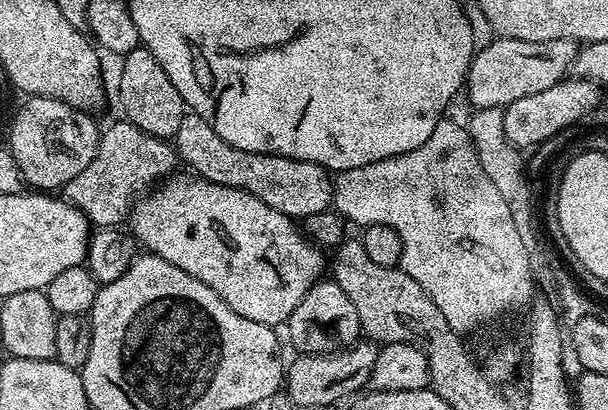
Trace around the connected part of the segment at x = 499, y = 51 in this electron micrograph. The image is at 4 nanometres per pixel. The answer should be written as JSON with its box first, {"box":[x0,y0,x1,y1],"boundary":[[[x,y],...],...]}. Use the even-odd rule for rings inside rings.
{"box":[466,37,577,109],"boundary":[[[509,37],[492,39],[485,49],[484,46],[477,48],[473,56],[466,82],[468,101],[476,109],[498,108],[514,103],[514,99],[538,95],[538,91],[546,91],[546,87],[565,80],[577,52],[577,42],[570,39],[550,39],[542,43]]]}

